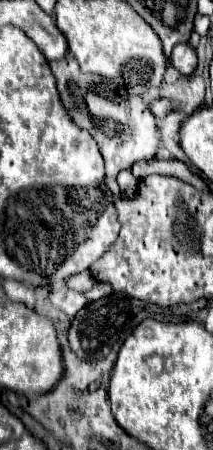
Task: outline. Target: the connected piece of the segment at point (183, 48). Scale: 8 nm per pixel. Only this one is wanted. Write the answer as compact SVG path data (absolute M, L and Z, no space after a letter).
M180 43L176 45L176 49L172 51L172 59L170 63L182 73L182 75L192 75L192 71L196 69L196 51L188 45L188 43Z

